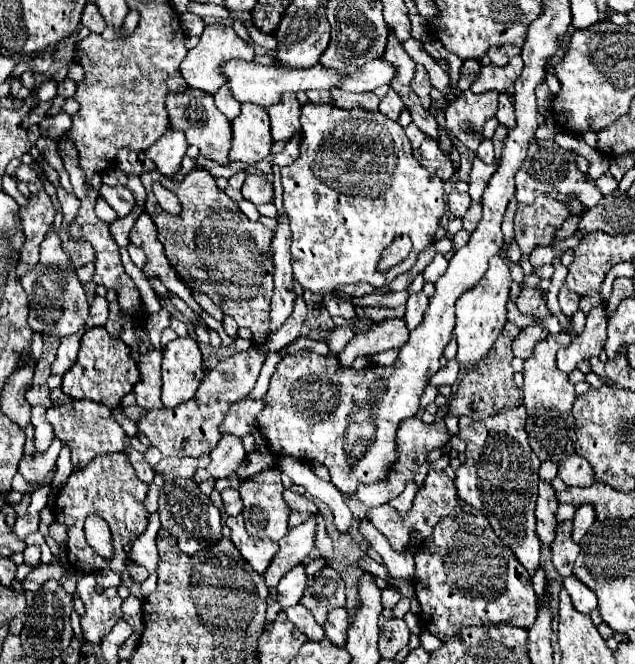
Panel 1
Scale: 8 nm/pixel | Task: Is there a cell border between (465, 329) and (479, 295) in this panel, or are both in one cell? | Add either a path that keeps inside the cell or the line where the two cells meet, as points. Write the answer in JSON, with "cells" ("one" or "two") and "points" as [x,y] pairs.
{"cells":"one","points":[[472,327]]}

